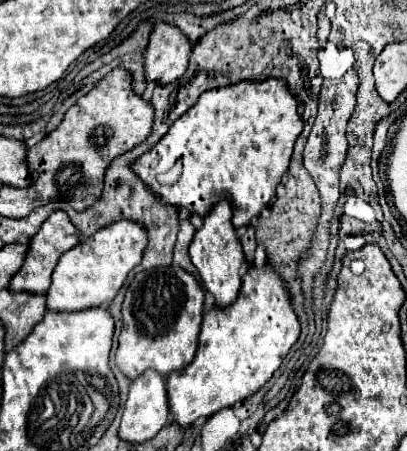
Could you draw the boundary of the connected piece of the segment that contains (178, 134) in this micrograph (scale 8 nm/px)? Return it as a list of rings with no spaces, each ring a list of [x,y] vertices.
[[[264,79],[260,83],[256,81],[242,81],[242,83],[236,83],[236,85],[228,85],[228,87],[218,87],[218,89],[210,89],[206,93],[200,95],[200,99],[196,101],[194,107],[190,107],[172,127],[170,131],[148,151],[144,153],[136,163],[134,163],[134,171],[138,173],[138,177],[142,177],[142,181],[146,181],[150,185],[150,189],[154,189],[154,193],[166,201],[166,203],[172,203],[174,207],[186,207],[190,213],[198,213],[198,215],[206,215],[210,211],[210,207],[214,207],[218,201],[222,199],[230,199],[232,203],[232,209],[234,209],[234,227],[242,227],[242,225],[248,225],[252,221],[252,217],[256,217],[274,197],[276,193],[276,185],[282,181],[282,175],[288,171],[288,163],[290,163],[290,155],[292,155],[292,147],[298,139],[298,135],[302,133],[302,117],[298,115],[298,103],[296,103],[296,97],[288,91],[286,87],[286,81],[284,79]]]

